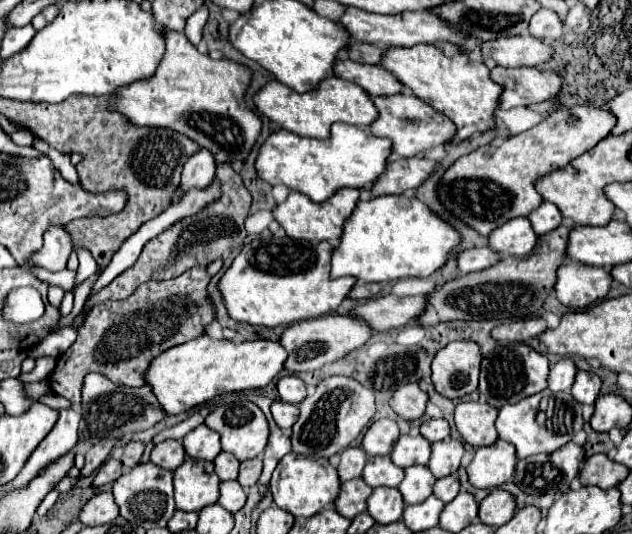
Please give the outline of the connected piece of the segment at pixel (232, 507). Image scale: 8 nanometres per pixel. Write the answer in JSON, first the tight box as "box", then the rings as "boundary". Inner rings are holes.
{"box":[219,480,247,514],"boundary":[[[227,480],[227,482],[221,482],[219,490],[221,490],[219,504],[221,504],[227,512],[235,514],[237,510],[241,510],[241,508],[243,508],[247,494],[245,494],[245,490],[239,486],[239,482],[237,482],[237,480]]]}

